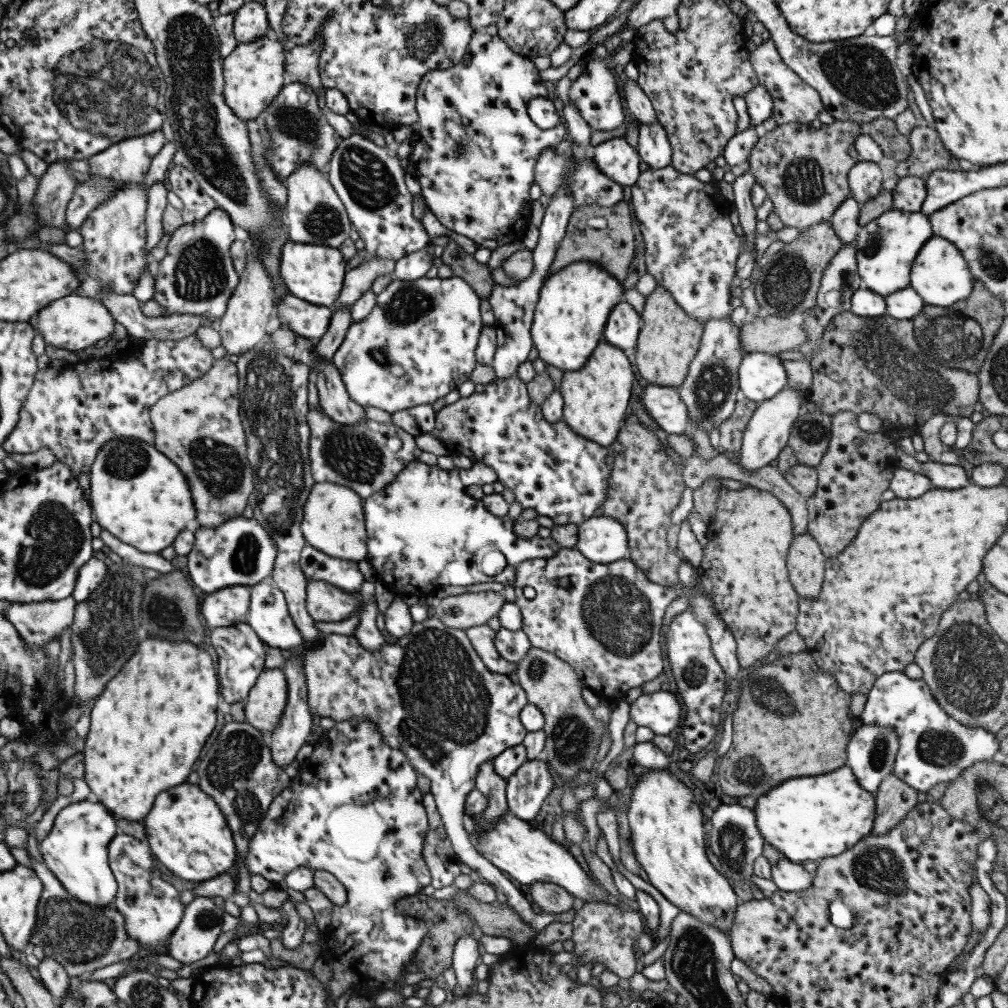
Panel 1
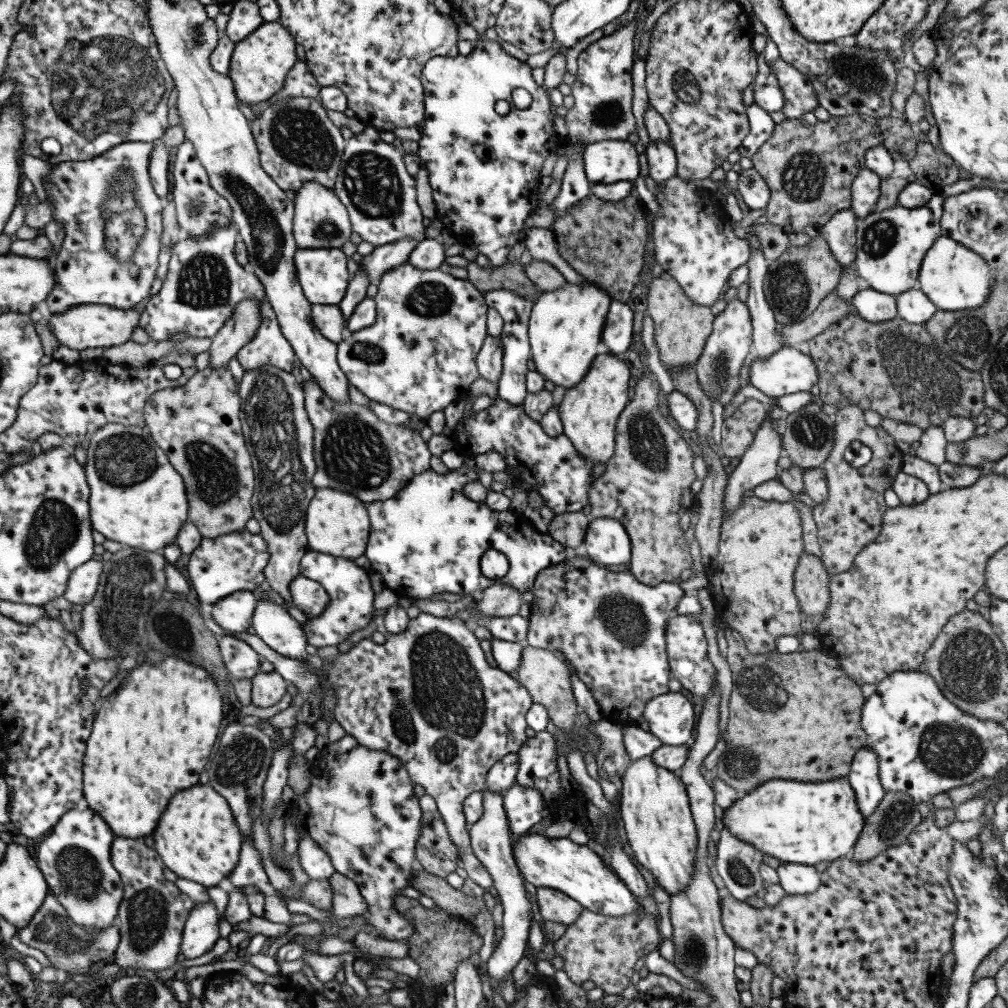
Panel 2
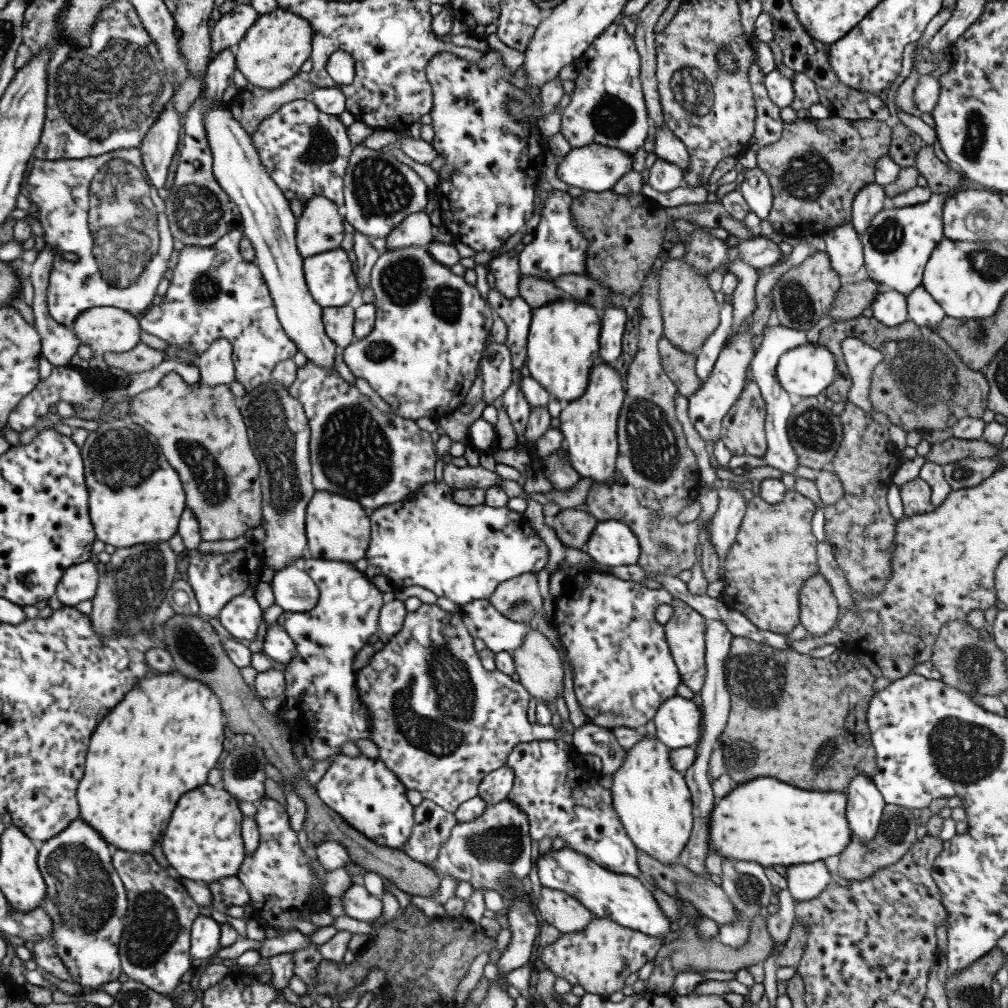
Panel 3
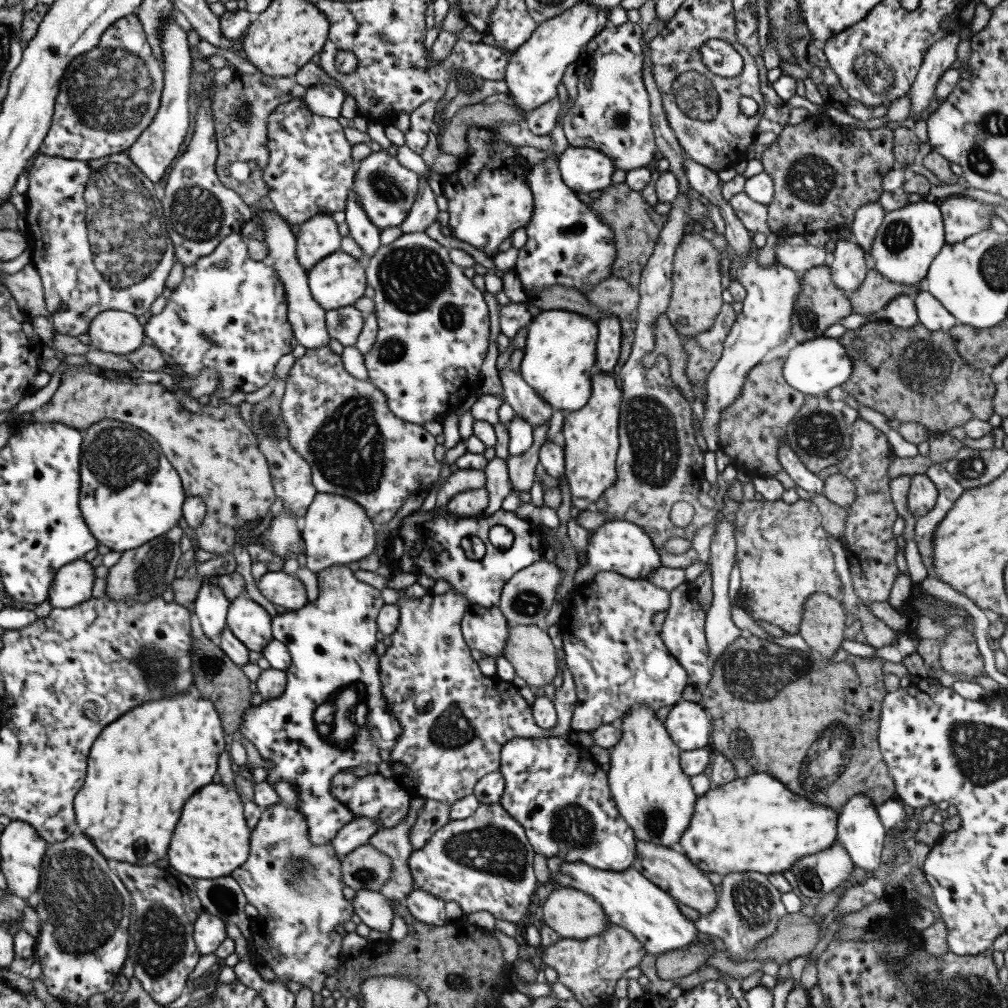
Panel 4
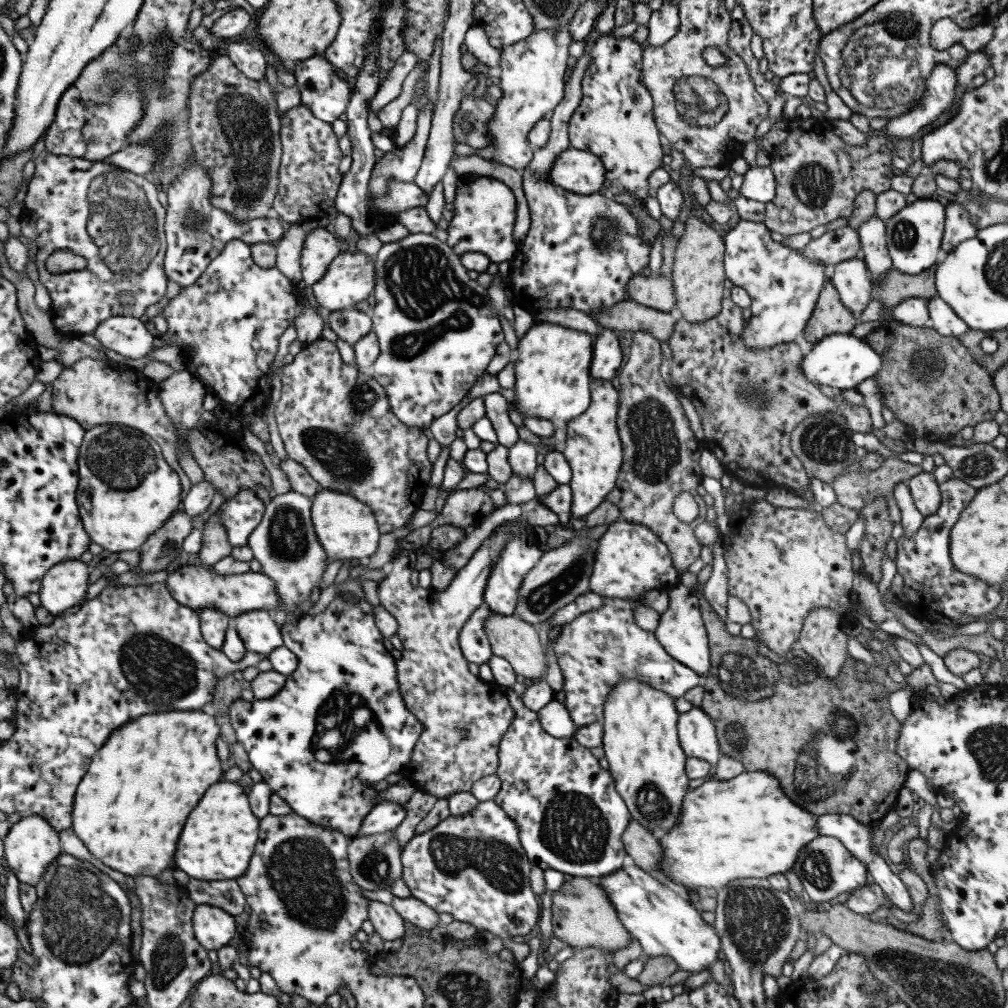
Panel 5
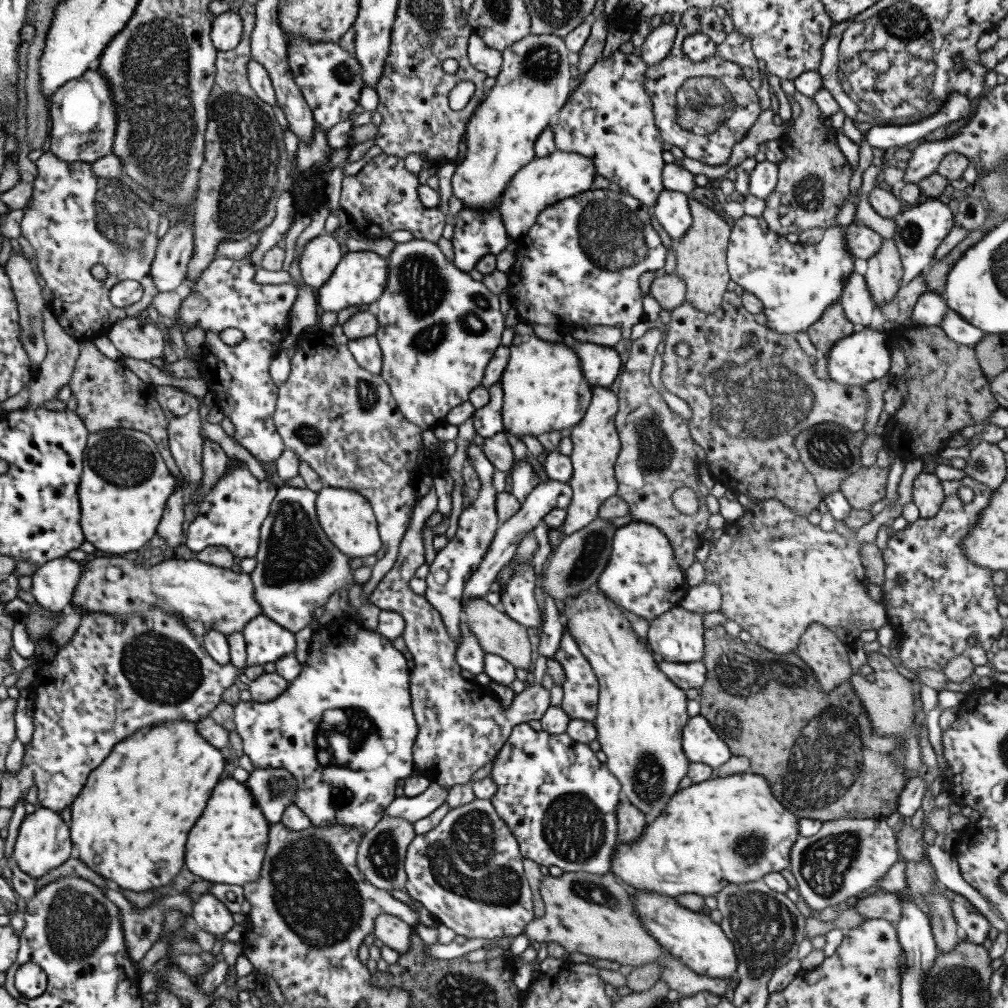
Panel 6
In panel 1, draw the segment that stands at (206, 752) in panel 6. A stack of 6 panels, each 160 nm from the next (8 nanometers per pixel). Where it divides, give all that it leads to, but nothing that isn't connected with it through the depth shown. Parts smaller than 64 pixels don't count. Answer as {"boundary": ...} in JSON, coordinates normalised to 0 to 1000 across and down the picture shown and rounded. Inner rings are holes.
{"boundary":[[[146,633],[140,635],[136,639],[136,645],[134,649],[120,661],[120,665],[110,673],[105,679],[100,688],[97,688],[94,696],[91,699],[89,705],[89,717],[87,727],[84,730],[82,740],[82,758],[83,758],[83,771],[84,778],[88,781],[89,791],[92,794],[98,795],[104,802],[114,810],[114,813],[121,812],[122,813],[128,813],[128,815],[140,815],[140,812],[148,806],[150,802],[150,796],[152,792],[160,786],[160,784],[166,784],[170,780],[176,780],[180,776],[184,776],[186,768],[189,766],[189,758],[193,756],[193,752],[197,750],[199,746],[199,740],[202,739],[205,731],[213,718],[215,718],[215,712],[213,706],[215,705],[213,698],[215,698],[215,692],[217,692],[217,677],[211,663],[211,657],[207,649],[201,645],[201,643],[195,643],[191,641],[189,637],[166,637],[166,635],[160,635],[160,633]]]}

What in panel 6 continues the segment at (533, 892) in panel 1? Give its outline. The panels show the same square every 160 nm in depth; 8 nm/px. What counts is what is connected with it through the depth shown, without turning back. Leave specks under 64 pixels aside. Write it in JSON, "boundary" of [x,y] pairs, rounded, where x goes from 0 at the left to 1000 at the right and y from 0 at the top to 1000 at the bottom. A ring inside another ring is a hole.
{"boundary":[[[565,865],[558,866],[554,870],[542,867],[535,873],[535,887],[540,895],[540,906],[535,911],[526,913],[518,925],[525,933],[525,937],[552,935],[563,946],[575,944],[584,949],[605,952],[618,958],[633,959],[650,953],[657,958],[655,972],[661,974],[666,982],[671,982],[676,990],[697,984],[711,988],[718,987],[719,973],[689,966],[652,937],[635,917],[625,887],[610,875],[606,866],[592,868]]]}

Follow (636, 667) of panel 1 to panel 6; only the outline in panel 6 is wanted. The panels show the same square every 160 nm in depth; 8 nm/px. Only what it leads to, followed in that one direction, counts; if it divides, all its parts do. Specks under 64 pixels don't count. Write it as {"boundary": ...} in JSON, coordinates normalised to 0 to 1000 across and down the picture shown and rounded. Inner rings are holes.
{"boundary":[[[561,623],[558,626],[555,643],[548,651],[548,654],[557,660],[557,664],[561,665],[556,701],[565,713],[588,717],[593,693],[592,675],[585,659],[572,645],[566,629]],[[650,652],[654,666],[668,677],[672,683],[680,687],[686,683],[693,684],[699,676],[700,664],[695,656],[691,657],[662,657],[654,652]]]}

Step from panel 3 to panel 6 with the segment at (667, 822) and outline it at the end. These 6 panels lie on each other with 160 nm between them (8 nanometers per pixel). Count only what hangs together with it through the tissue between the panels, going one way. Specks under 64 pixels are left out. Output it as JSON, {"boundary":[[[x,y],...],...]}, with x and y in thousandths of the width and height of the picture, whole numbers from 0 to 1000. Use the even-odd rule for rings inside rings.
{"boundary":[[[577,585],[572,591],[562,593],[553,602],[559,623],[570,635],[572,645],[585,659],[592,675],[593,693],[588,718],[595,745],[601,751],[599,759],[614,775],[616,790],[635,804],[640,812],[652,812],[664,792],[674,784],[672,778],[681,769],[684,758],[676,743],[676,723],[683,714],[680,688],[654,666],[651,651],[643,644],[642,637],[632,633],[614,601],[597,589],[597,585],[590,590]]]}

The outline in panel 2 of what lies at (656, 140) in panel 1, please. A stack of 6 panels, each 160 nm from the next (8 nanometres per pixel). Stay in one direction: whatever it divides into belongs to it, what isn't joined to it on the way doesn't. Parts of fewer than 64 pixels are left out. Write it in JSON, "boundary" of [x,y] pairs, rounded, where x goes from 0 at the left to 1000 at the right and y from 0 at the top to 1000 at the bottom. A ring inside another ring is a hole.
{"boundary":[[[644,141],[639,148],[643,175],[650,181],[664,179],[671,174],[671,156],[662,141]]]}

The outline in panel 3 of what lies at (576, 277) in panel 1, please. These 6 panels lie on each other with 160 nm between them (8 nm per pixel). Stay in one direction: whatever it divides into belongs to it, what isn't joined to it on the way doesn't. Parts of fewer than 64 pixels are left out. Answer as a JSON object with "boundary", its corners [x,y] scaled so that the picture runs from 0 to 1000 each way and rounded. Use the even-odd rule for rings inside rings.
{"boundary":[[[561,293],[556,297],[543,299],[539,304],[530,306],[526,313],[526,322],[522,335],[522,354],[525,373],[532,377],[547,393],[558,401],[570,398],[580,387],[585,365],[593,355],[593,335],[595,312],[584,301],[571,299]]]}

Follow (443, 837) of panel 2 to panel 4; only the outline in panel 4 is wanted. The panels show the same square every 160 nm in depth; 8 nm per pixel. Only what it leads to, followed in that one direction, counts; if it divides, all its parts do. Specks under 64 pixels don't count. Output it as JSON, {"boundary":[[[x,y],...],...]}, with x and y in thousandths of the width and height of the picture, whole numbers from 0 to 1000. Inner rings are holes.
{"boundary":[[[421,793],[405,825],[406,835],[412,843],[416,843],[435,820],[446,814],[445,803],[446,800],[438,796]]]}

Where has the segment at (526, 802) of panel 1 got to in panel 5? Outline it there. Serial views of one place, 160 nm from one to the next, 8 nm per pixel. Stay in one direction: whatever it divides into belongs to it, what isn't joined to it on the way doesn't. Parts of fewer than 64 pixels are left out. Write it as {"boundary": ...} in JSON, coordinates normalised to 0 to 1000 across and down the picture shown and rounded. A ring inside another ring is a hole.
{"boundary":[[[487,794],[474,796],[473,800],[470,800],[470,803],[463,806],[463,808],[458,808],[457,810],[445,809],[421,826],[411,827],[397,843],[397,856],[399,857],[398,872],[401,873],[402,879],[406,881],[408,889],[418,894],[421,898],[426,899],[432,905],[443,905],[449,909],[449,913],[467,917],[467,919],[472,921],[473,925],[483,924],[490,929],[495,929],[497,932],[503,932],[513,929],[513,927],[519,929],[533,917],[536,903],[533,893],[531,893],[531,888],[525,879],[525,866],[529,857],[527,857],[526,853],[520,847],[520,843],[514,832],[512,817],[497,804],[496,800],[493,800]]]}

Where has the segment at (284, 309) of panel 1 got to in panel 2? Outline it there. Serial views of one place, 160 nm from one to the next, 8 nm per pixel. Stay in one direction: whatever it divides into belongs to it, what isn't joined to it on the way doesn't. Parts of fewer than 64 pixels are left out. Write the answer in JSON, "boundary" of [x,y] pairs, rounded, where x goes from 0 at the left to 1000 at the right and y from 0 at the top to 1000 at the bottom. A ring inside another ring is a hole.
{"boundary":[[[309,303],[308,315],[318,333],[335,340],[342,335],[342,317],[334,303]]]}

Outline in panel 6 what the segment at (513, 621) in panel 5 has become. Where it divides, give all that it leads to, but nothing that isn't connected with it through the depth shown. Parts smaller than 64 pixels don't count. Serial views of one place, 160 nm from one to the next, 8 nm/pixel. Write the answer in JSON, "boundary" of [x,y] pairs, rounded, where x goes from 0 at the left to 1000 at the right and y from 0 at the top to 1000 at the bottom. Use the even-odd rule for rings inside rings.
{"boundary":[[[471,591],[469,593],[457,594],[458,612],[463,619],[463,623],[467,624],[469,633],[473,633],[473,641],[477,643],[480,649],[491,649],[507,658],[511,664],[527,664],[527,637],[523,631],[523,624],[517,619],[510,617],[500,608],[491,605],[486,601],[479,592]]]}

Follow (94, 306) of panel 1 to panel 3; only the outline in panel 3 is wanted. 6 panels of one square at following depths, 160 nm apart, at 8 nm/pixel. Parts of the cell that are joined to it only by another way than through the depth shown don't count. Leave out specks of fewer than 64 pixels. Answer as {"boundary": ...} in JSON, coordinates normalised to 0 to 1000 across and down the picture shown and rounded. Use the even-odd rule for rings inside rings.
{"boundary":[[[95,304],[83,308],[82,311],[78,311],[72,316],[69,325],[75,331],[79,341],[86,341],[92,349],[86,358],[87,363],[93,367],[101,368],[107,365],[102,357],[102,350],[124,349],[138,340],[139,323],[137,322],[137,313],[114,305]]]}

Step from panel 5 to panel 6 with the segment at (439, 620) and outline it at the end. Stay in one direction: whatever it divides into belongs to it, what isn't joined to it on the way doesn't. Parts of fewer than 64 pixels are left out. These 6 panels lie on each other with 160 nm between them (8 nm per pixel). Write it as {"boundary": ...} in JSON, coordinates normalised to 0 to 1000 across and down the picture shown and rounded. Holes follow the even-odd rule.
{"boundary":[[[544,474],[531,482],[520,494],[520,497],[516,499],[513,508],[492,524],[478,557],[475,557],[473,561],[474,564],[465,570],[464,576],[461,576],[457,594],[471,591],[480,592],[486,585],[490,584],[493,568],[510,553],[513,541],[517,538],[517,535],[531,524],[533,518],[538,516],[546,506],[561,505],[565,499],[566,493],[567,486],[563,479],[553,478]],[[428,481],[425,488],[411,499],[405,523],[395,540],[390,562],[367,587],[366,597],[376,606],[390,606],[398,610],[402,618],[398,633],[411,659],[406,669],[406,687],[407,699],[415,724],[408,742],[409,755],[413,762],[412,769],[422,771],[427,776],[432,776],[444,784],[447,780],[465,777],[468,772],[482,767],[484,759],[490,754],[497,740],[501,738],[501,734],[505,732],[509,720],[518,716],[523,717],[525,714],[534,714],[546,699],[544,686],[536,679],[524,677],[519,686],[509,689],[506,699],[498,703],[489,691],[489,686],[484,686],[482,681],[457,673],[455,668],[458,665],[451,657],[452,641],[449,635],[445,635],[445,629],[438,617],[437,610],[434,609],[434,605],[426,601],[426,597],[420,590],[411,589],[406,583],[406,576],[410,573],[412,564],[421,559],[421,543],[418,538],[420,518],[432,507],[433,500],[432,485]]]}

